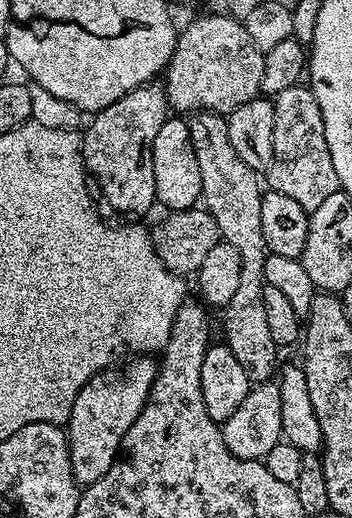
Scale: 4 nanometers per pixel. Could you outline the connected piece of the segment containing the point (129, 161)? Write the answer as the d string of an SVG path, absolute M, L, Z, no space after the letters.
M149 84L134 88L126 96L114 100L105 110L95 111L92 123L82 134L84 147L84 165L87 173L100 185L104 198L116 210L124 214L144 214L156 202L156 181L154 180L154 164L152 163L152 149L154 136L158 136L158 128L170 117L168 95L164 93L163 85Z

